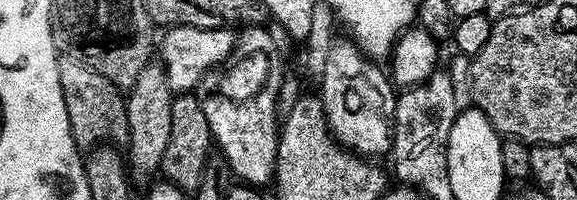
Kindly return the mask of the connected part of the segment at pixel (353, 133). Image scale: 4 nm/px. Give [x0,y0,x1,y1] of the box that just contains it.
[321,40,396,156]

